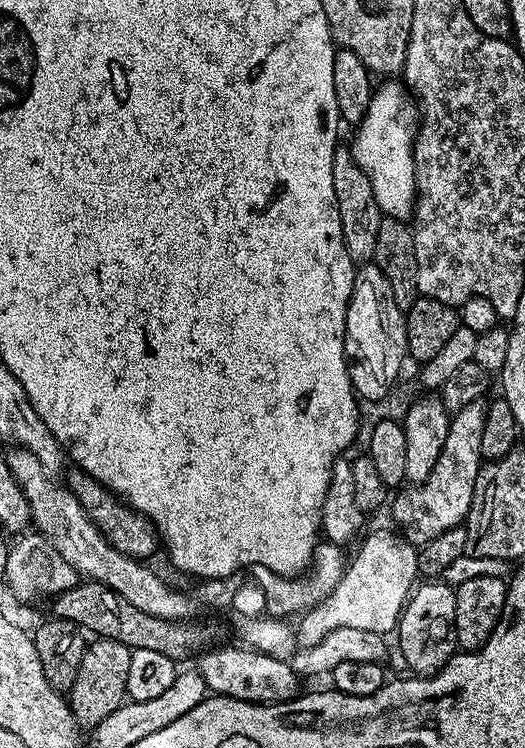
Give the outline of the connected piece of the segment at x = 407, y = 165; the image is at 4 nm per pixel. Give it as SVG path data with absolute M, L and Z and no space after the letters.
M384 84L381 88L379 85L373 91L366 114L355 125L356 137L350 141L350 147L354 162L362 166L366 178L370 178L370 186L374 186L374 198L381 213L404 222L413 215L417 194L416 159L412 149L418 131L418 108L409 89L400 84Z

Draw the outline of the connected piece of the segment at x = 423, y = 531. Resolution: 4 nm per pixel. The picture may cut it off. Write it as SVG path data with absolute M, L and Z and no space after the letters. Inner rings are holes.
M478 399L451 417L446 442L438 454L438 462L434 462L434 470L430 470L427 478L417 487L420 489L417 490L416 496L412 492L400 490L391 497L392 520L397 525L392 524L409 543L422 546L438 538L438 534L467 521L476 489L476 479L482 467L480 451L485 407L485 401ZM416 508L420 512L416 512Z

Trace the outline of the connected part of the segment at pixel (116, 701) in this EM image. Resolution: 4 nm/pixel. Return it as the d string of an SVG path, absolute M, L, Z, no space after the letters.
M96 638L85 647L82 666L78 666L78 678L70 693L70 707L73 717L81 729L91 730L108 714L118 710L128 695L128 671L132 649L122 642Z

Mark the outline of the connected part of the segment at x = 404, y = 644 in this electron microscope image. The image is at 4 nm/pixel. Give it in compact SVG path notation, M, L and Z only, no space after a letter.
M420 582L411 593L400 614L400 656L408 663L409 673L423 678L433 676L446 666L451 656L457 655L456 589L445 582Z

